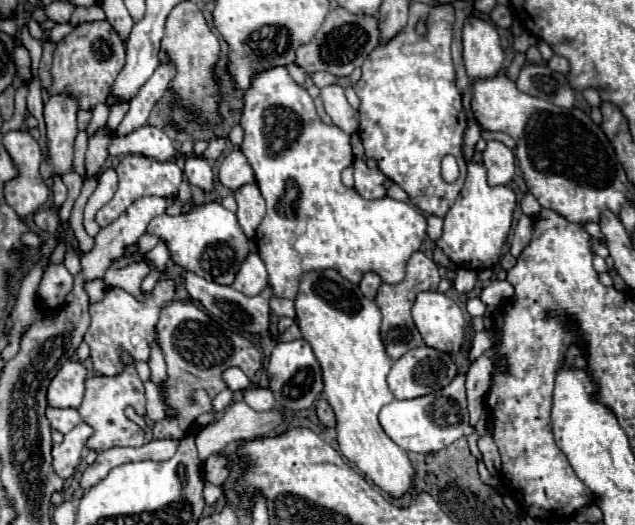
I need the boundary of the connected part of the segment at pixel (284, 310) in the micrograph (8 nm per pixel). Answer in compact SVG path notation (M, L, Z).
M273 298L271 302L269 302L269 306L271 306L271 312L275 314L275 316L289 316L289 318L295 318L295 304L291 302L291 300L279 300L279 298Z

